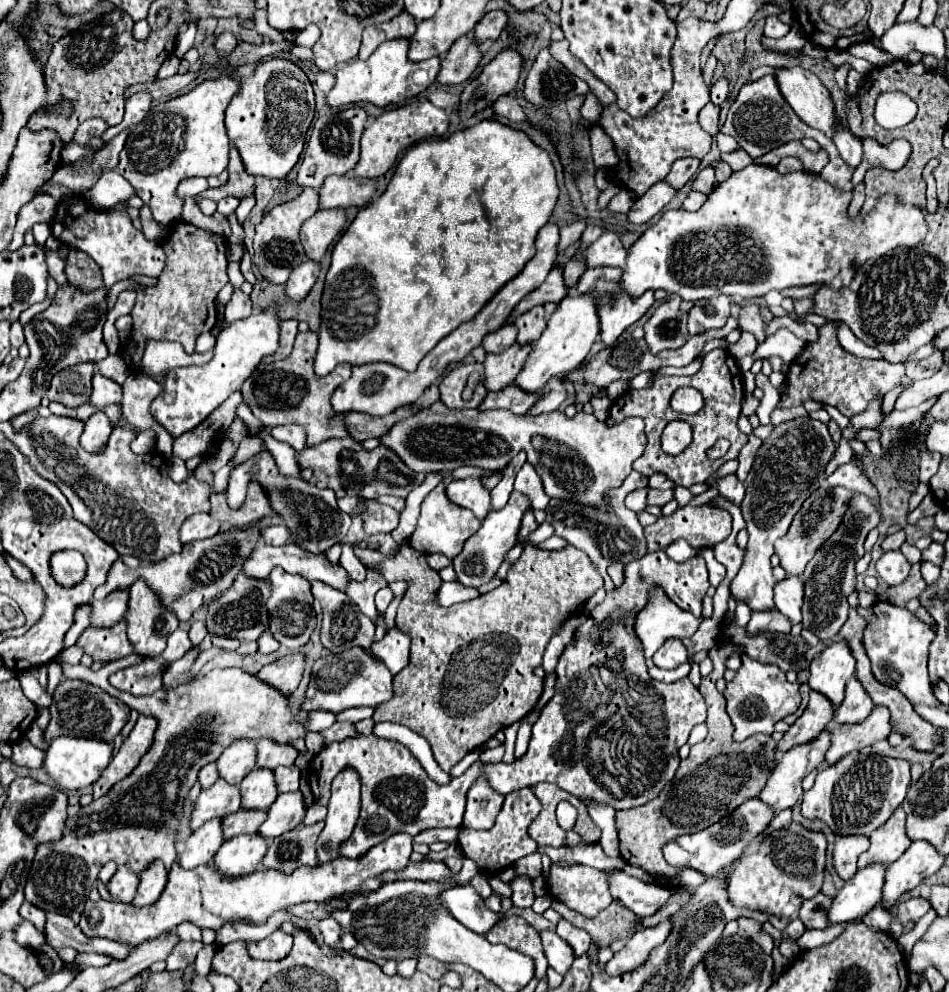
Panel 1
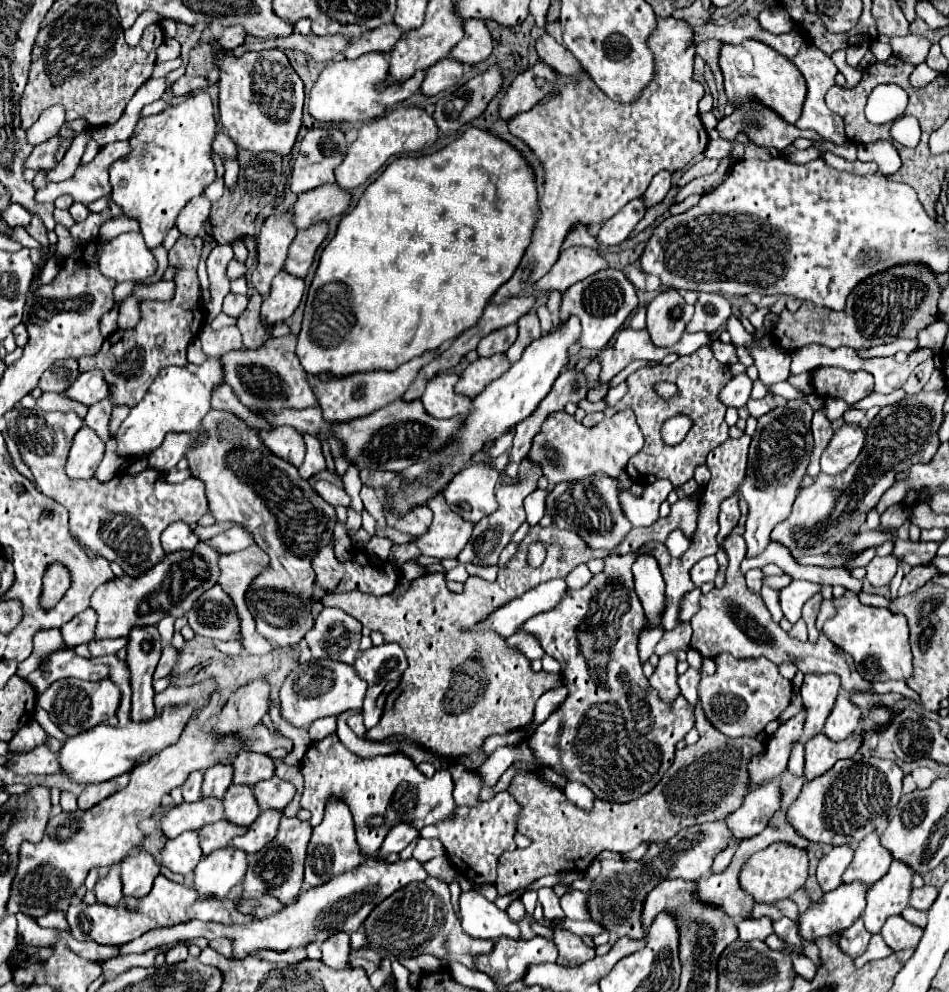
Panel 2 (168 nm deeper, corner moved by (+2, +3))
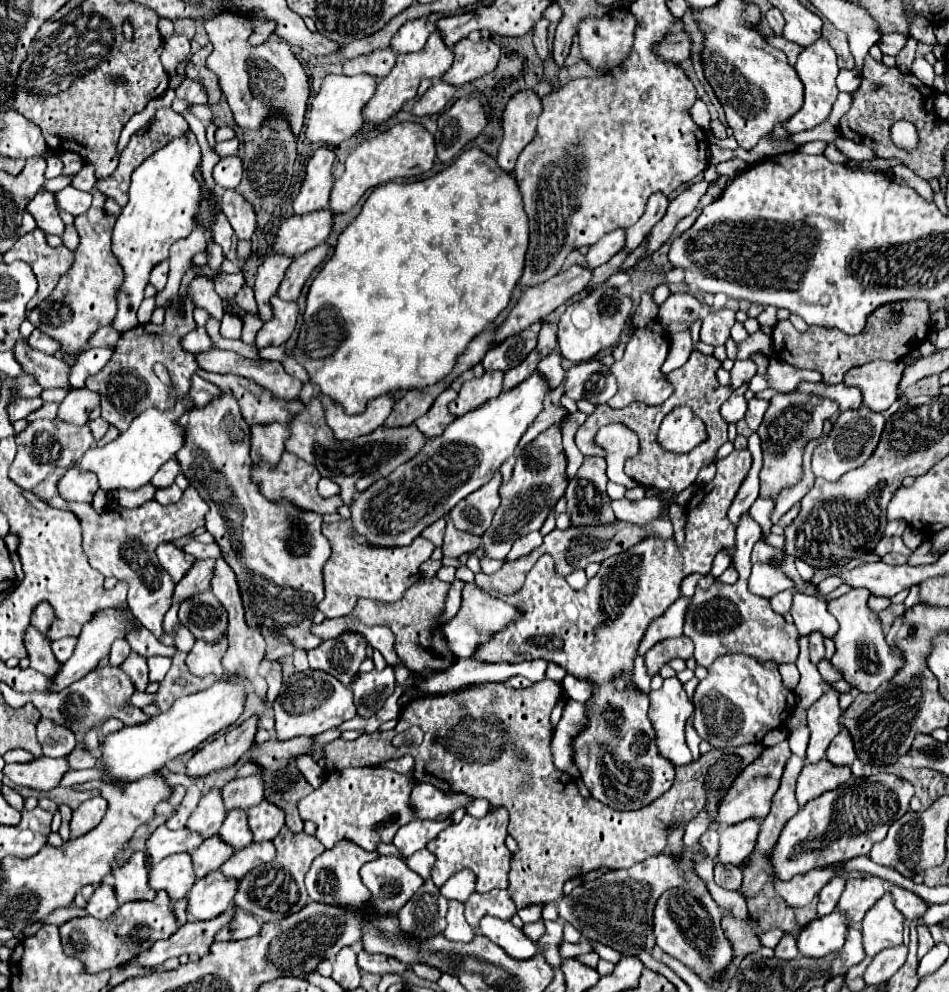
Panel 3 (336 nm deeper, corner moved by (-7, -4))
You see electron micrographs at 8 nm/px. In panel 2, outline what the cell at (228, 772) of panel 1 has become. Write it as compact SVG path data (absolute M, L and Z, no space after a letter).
M217 763L213 767L209 767L205 771L205 779L203 779L203 795L215 795L215 797L223 797L227 787L233 781L233 765L223 765Z

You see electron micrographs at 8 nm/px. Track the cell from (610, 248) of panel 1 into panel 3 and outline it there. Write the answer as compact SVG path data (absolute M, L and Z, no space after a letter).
M572 266L560 274L556 274L554 278L542 282L542 284L536 284L536 286L530 286L524 290L522 298L518 300L518 304L510 310L508 318L504 320L504 324L496 330L496 336L494 336L494 342L500 344L502 340L506 340L508 336L514 336L514 334L520 334L522 330L526 330L530 324L534 322L540 322L544 320L550 312L554 312L558 306L570 302L574 296L578 296L578 290L582 290L582 286L586 286L586 282L590 282L592 278L592 272L582 268L582 266Z

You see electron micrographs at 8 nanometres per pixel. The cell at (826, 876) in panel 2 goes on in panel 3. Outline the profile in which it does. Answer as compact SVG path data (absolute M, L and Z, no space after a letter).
M834 878L832 882L828 882L824 886L824 890L818 894L818 906L816 906L818 916L826 916L826 914L834 912L836 902L838 902L842 890L844 890L844 884L846 884L844 878Z

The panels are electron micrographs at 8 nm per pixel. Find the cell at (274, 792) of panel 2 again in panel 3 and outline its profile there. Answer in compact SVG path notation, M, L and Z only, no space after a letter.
M262 800L258 806L250 808L248 812L248 826L252 832L252 842L274 840L280 828L284 826L284 814L278 806Z

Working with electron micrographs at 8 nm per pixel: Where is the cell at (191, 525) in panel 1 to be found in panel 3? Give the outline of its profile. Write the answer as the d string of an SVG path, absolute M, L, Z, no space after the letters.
M162 542L156 550L156 556L158 556L158 562L160 566L170 574L172 582L178 584L180 578L190 570L190 566L194 564L194 556L188 556L188 554L182 554L180 548L176 548L174 544L170 542Z

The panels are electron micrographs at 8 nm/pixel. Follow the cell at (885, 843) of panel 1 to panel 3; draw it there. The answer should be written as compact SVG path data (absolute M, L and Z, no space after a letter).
M866 876L864 880L848 880L836 904L836 910L846 918L846 924L852 928L884 896L884 892L886 882L878 876Z

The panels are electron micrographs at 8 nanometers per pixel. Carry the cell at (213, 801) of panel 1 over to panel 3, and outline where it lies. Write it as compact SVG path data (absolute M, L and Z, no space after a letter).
M162 824L146 840L146 856L150 858L152 864L156 864L172 854L180 854L180 852L190 854L200 842L202 838L198 838L198 834L190 834L190 830L186 828L166 830L166 826Z

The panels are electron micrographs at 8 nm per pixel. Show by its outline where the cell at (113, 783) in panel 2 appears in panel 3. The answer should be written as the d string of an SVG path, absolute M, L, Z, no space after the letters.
M94 796L90 800L86 800L84 804L80 804L78 810L74 810L72 814L72 822L70 822L70 838L80 838L86 832L90 832L92 828L96 828L106 812L106 800L102 796Z

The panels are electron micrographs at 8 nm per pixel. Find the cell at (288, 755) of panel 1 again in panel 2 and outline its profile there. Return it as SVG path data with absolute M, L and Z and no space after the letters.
M241 751L235 757L235 777L233 783L249 783L255 785L261 779L269 779L275 775L275 759L265 753Z

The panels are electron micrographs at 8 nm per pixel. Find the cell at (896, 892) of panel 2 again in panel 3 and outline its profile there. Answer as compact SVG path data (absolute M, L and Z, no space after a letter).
M884 894L862 920L862 946L866 956L872 958L884 948L902 944L902 922L904 916L894 908L892 896Z

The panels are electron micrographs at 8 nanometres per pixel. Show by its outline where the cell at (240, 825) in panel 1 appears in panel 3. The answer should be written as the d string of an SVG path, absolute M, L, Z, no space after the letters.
M218 836L208 838L206 842L202 842L190 854L192 856L192 864L194 864L196 878L204 878L210 872L218 870L232 854L234 854L234 850L230 850L230 846L226 846L224 842L218 842Z

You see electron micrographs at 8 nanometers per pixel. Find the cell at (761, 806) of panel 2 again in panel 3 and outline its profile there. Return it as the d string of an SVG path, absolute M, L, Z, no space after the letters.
M746 820L738 826L720 828L720 846L718 846L718 864L740 866L744 858L754 850L758 838L760 822Z

